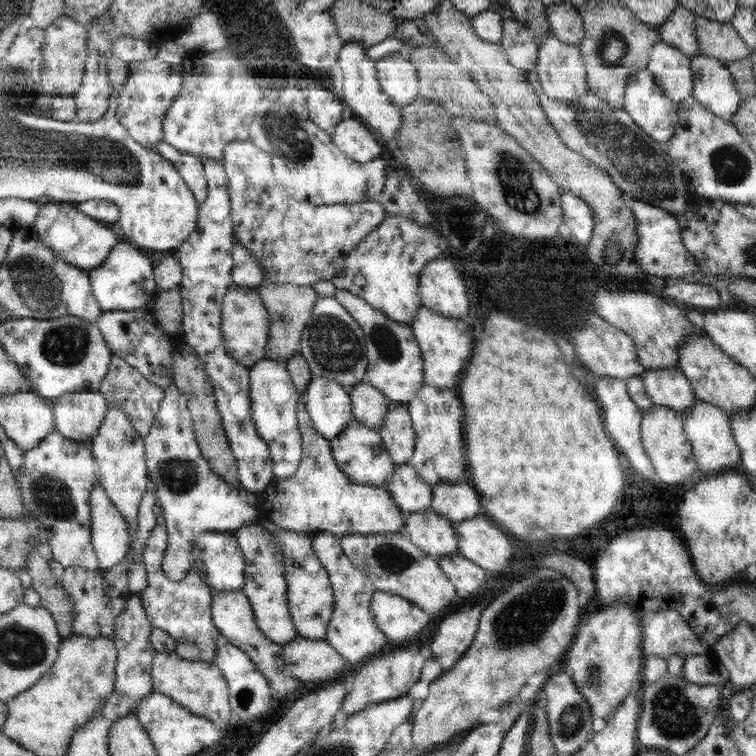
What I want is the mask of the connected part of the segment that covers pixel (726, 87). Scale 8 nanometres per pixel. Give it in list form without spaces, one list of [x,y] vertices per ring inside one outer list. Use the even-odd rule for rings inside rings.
[[[713,57],[691,58],[693,96],[715,116],[732,122],[742,100],[727,65]]]

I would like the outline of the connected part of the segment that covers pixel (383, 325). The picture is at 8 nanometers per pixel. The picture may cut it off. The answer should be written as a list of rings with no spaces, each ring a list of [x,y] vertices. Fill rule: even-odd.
[[[336,289],[333,297],[357,320],[356,324],[364,331],[367,354],[365,379],[389,400],[410,402],[423,382],[423,358],[410,325],[394,322],[382,312],[372,308],[363,298],[346,290]]]

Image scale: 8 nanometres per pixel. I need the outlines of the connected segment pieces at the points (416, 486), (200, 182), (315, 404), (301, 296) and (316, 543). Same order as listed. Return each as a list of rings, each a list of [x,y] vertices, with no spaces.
[[[408,463],[395,465],[394,472],[384,487],[391,492],[394,502],[405,515],[431,508],[433,488],[426,484],[426,481],[415,471],[415,468],[412,468]]]
[[[160,142],[154,149],[166,160],[169,160],[184,180],[188,189],[192,191],[196,202],[200,205],[207,197],[207,181],[203,162],[197,156],[180,152],[171,144]]]
[[[314,375],[300,396],[313,427],[328,440],[336,438],[353,419],[348,389],[335,380]]]
[[[266,280],[262,281],[256,290],[265,304],[270,321],[265,358],[286,362],[299,350],[302,333],[310,320],[318,294],[310,286],[298,286],[290,283],[276,284]]]
[[[324,531],[311,534],[310,538],[314,555],[329,574],[328,578],[334,594],[334,610],[327,626],[325,641],[335,648],[335,652],[338,652],[346,663],[368,663],[382,656],[382,650],[388,644],[388,640],[374,622],[371,613],[370,602],[375,592],[374,586],[361,570],[350,563],[342,551],[341,538]]]

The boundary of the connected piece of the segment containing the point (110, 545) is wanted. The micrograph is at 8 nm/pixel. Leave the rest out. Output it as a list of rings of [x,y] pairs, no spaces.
[[[98,482],[89,498],[91,510],[91,542],[102,569],[114,568],[126,559],[130,534],[128,524],[106,496]]]

